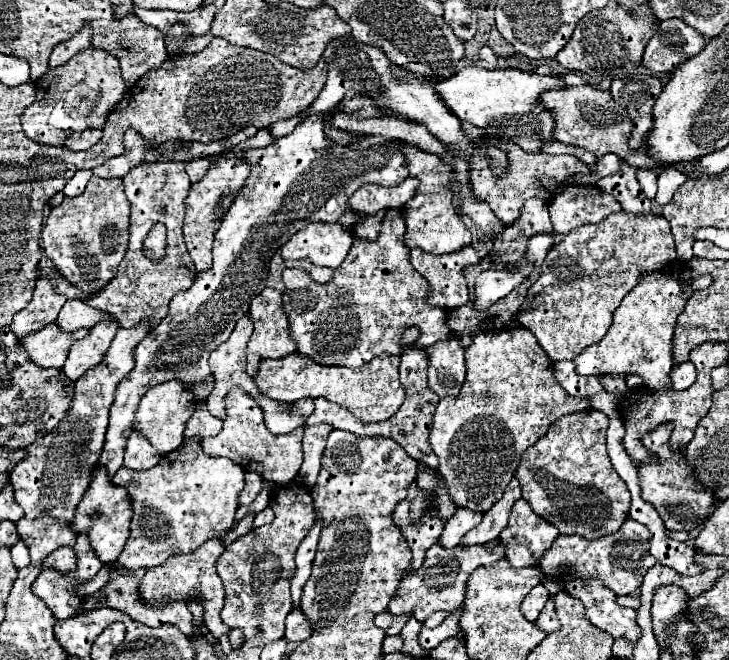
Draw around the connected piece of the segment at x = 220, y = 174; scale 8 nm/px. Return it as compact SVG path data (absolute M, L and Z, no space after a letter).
M268 128L266 130L258 130L258 134L254 138L250 138L250 142L242 142L242 146L222 154L222 162L212 164L206 172L206 176L202 176L202 180L198 180L196 184L192 184L188 196L186 196L186 218L184 218L184 240L188 246L188 252L194 260L194 266L198 272L210 270L212 268L212 242L214 242L214 234L220 228L220 222L226 214L226 210L220 210L220 200L224 196L232 196L236 190L240 190L240 186L244 186L244 180L250 174L250 166L246 166L246 162L242 162L242 158L238 158L238 154L242 150L248 148L262 148L268 146L272 142Z

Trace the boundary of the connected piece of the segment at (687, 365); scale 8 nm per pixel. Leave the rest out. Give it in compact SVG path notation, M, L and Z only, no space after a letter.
M684 362L680 366L674 366L670 372L670 380L672 380L672 388L674 390L686 390L694 384L696 380L696 368L692 362Z

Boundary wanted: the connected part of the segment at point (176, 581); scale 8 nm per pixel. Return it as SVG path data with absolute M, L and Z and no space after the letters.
M212 540L200 546L196 552L168 558L162 566L156 566L154 570L148 570L144 574L142 582L138 584L140 600L146 606L156 606L156 608L162 608L166 602L174 602L174 600L178 602L198 600L204 606L204 626L208 630L214 630L214 637L219 639L229 632L228 626L224 626L220 620L220 610L224 606L224 585L216 572L216 560L220 558L222 552L224 552L222 542Z

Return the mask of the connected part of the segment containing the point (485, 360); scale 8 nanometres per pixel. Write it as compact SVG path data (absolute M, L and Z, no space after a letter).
M508 328L498 332L480 332L466 348L466 382L458 398L442 398L434 414L430 444L440 458L438 472L444 478L454 506L474 512L488 512L504 494L504 488L514 478L520 456L536 444L552 422L564 414L574 414L590 408L588 398L570 396L554 378L554 368L546 352L538 346L536 336L526 328Z

